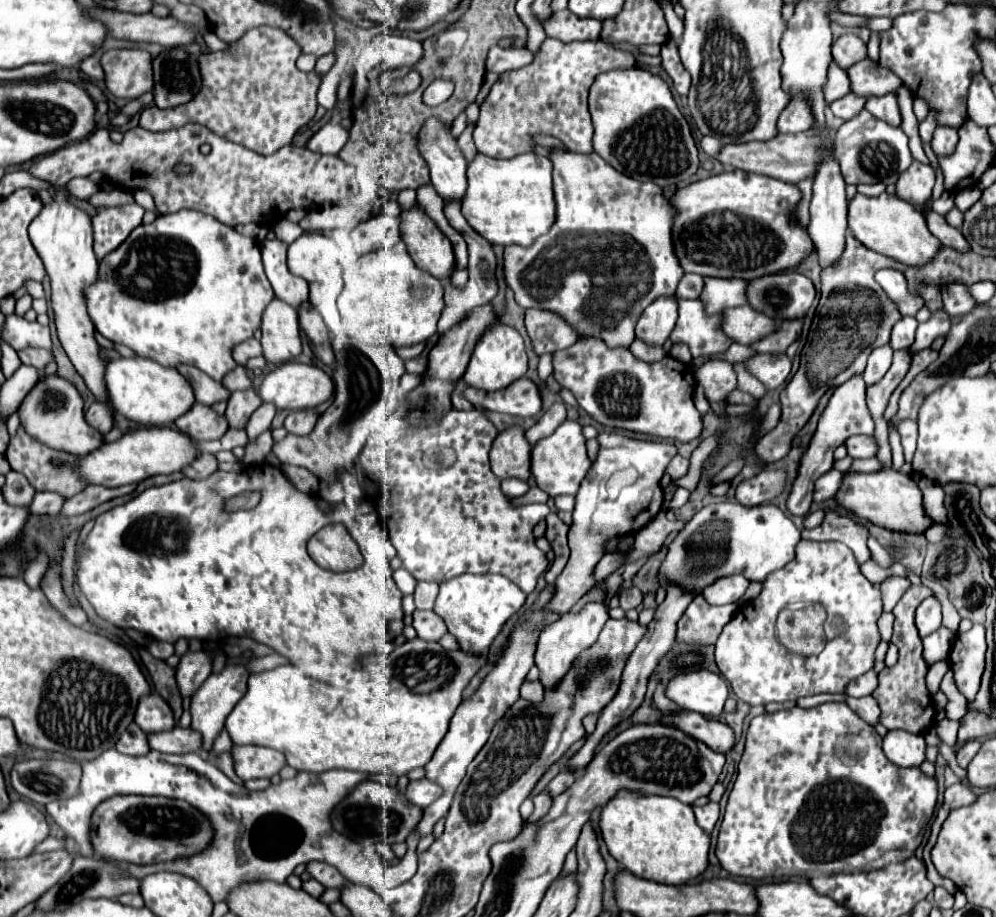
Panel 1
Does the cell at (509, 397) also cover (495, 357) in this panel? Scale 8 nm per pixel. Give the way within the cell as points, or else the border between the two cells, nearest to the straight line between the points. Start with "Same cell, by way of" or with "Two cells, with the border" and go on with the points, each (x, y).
Two cells, with the border (466, 384), (486, 389), (487, 391), (496, 391), (497, 389), (508, 387), (517, 379), (525, 376)

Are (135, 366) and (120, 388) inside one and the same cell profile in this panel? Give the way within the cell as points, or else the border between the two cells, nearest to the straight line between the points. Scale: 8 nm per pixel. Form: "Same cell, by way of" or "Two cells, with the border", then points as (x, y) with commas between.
Same cell, by way of (118, 367)

